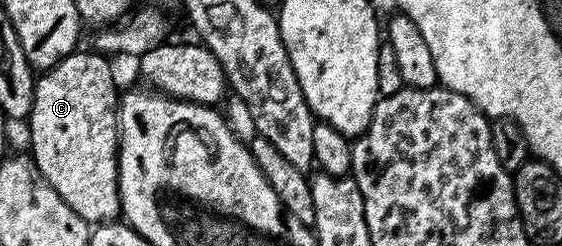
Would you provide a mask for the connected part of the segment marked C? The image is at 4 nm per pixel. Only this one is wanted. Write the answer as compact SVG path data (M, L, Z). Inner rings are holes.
M77 50L71 52L66 58L62 58L62 62L58 62L53 68L47 69L37 79L36 89L34 90L34 106L32 113L28 115L26 125L29 128L30 155L36 162L37 170L44 175L46 182L50 182L50 186L54 186L54 190L58 190L58 194L62 198L62 202L66 202L66 206L70 206L70 210L74 210L74 214L78 214L83 220L87 220L89 225L99 226L105 222L112 222L121 215L120 210L120 162L118 153L120 150L120 117L118 115L118 91L116 92L116 80L112 77L113 61L107 55L101 54L95 50L83 52Z

